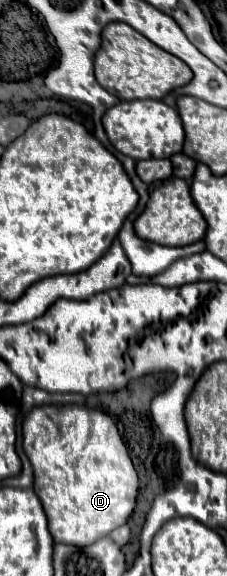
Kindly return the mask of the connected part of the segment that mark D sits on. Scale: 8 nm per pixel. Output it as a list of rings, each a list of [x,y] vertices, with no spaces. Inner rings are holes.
[[[38,405],[34,407],[30,413],[26,413],[24,421],[22,421],[22,447],[24,447],[24,453],[28,455],[30,463],[32,463],[32,471],[34,471],[34,491],[44,507],[44,513],[46,513],[46,519],[48,519],[48,529],[50,529],[50,535],[54,539],[54,543],[70,543],[70,545],[90,545],[102,537],[106,537],[114,527],[120,527],[126,523],[126,519],[130,517],[130,513],[134,511],[134,505],[136,505],[136,493],[138,493],[138,475],[136,475],[136,469],[130,461],[130,455],[118,435],[118,429],[114,425],[114,421],[98,411],[98,409],[88,409],[88,407],[80,407],[80,405]]]

